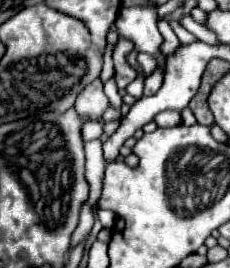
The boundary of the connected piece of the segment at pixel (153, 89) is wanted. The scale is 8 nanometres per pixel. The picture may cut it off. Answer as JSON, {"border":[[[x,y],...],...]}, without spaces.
{"border":[[[154,70],[154,74],[144,80],[144,96],[156,94],[158,88],[162,86],[162,78],[164,78],[164,74],[158,74],[158,70]]]}

